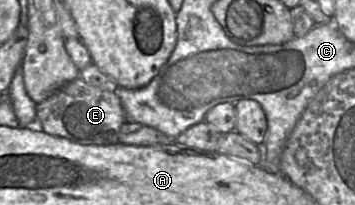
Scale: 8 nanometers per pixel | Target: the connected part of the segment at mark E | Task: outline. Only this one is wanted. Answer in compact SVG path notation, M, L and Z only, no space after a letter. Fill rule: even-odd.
M80 77L36 105L37 127L45 133L84 145L118 143L122 125L127 122L119 97L85 83Z

